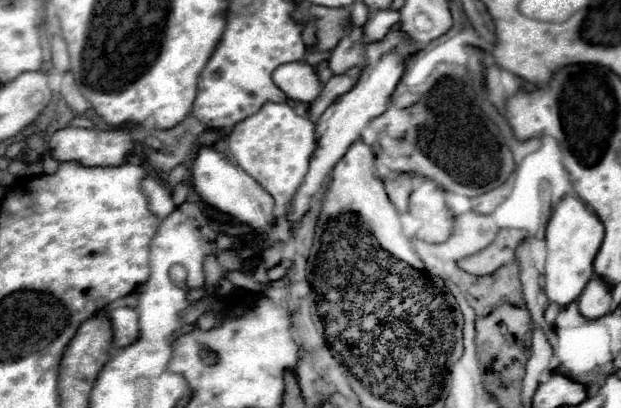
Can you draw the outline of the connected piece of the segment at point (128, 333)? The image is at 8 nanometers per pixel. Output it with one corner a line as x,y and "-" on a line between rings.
116,308
110,312
114,324
114,346
124,348
138,340
138,312
134,308

